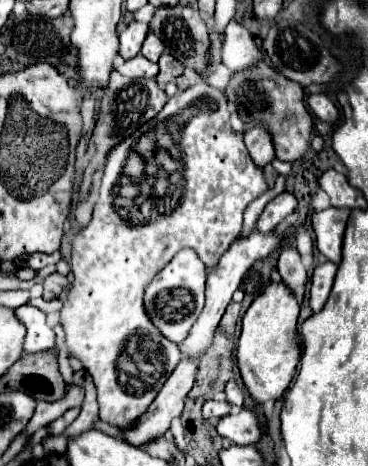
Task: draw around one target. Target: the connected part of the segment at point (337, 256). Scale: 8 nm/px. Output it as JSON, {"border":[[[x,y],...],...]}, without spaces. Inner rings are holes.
{"border":[[[328,207],[322,211],[312,211],[312,229],[316,235],[316,249],[332,263],[342,259],[342,237],[350,209]]]}

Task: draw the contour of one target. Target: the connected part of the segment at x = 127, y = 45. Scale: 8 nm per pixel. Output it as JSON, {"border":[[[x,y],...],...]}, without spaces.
{"border":[[[130,21],[126,31],[120,33],[120,57],[122,59],[132,59],[140,53],[142,43],[148,35],[148,23],[138,23],[138,21]]]}

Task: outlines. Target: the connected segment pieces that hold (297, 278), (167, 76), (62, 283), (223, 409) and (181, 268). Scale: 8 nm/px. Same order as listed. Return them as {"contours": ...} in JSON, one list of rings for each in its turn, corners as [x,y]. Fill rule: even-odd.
{"contours":[[[[284,245],[278,257],[278,273],[282,281],[290,287],[296,289],[298,285],[306,285],[306,269],[300,261],[300,253],[292,245]]],[[[164,53],[164,55],[160,57],[158,65],[160,65],[160,73],[158,73],[156,81],[158,81],[158,85],[160,85],[162,89],[166,87],[168,81],[172,81],[172,79],[176,79],[178,75],[184,73],[184,65],[182,65],[178,59],[174,59],[170,53]]],[[[52,273],[52,275],[48,275],[46,279],[44,279],[44,291],[42,291],[42,297],[46,299],[46,301],[52,301],[54,297],[58,297],[64,289],[68,289],[68,279],[64,277],[64,275],[60,275],[60,273]]],[[[206,401],[204,403],[204,419],[210,421],[212,425],[216,425],[222,417],[226,417],[230,413],[230,403],[228,401]]],[[[182,249],[162,271],[154,275],[154,279],[144,289],[144,309],[148,319],[172,343],[182,343],[188,337],[194,321],[198,319],[204,307],[204,285],[204,263],[192,249]]]]}

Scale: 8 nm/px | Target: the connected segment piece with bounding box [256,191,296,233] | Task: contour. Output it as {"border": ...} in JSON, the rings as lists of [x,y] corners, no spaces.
{"border":[[[280,193],[276,195],[264,209],[264,213],[260,215],[258,223],[256,223],[256,229],[260,233],[270,233],[274,231],[290,213],[294,213],[296,209],[296,197],[292,193]]]}

